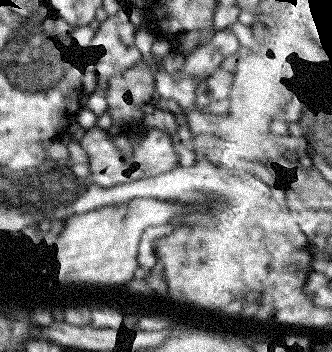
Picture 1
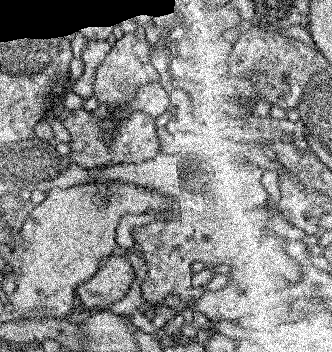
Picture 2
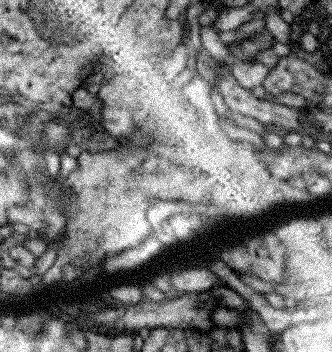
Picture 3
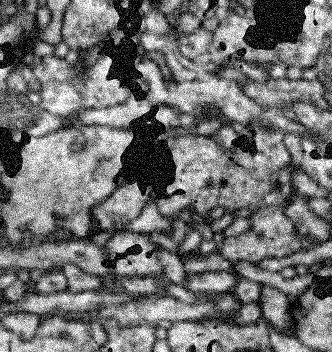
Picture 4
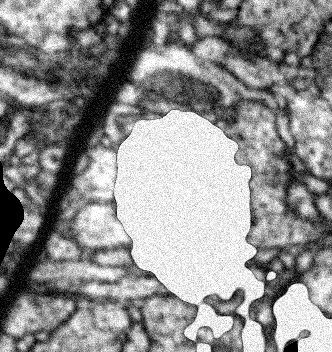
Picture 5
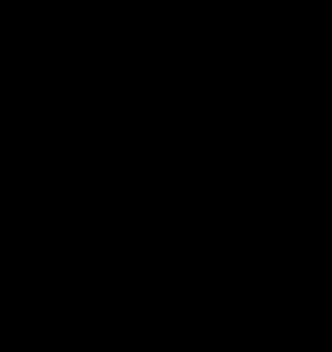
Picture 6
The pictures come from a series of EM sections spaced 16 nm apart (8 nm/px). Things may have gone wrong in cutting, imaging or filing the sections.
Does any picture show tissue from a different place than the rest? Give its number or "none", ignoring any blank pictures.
none

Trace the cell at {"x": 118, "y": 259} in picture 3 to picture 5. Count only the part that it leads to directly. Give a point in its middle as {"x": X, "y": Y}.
{"x": 109, "y": 173}

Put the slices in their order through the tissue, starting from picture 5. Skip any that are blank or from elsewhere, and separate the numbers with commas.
5, 1, 2, 4, 3

